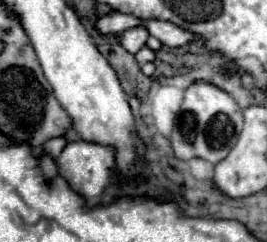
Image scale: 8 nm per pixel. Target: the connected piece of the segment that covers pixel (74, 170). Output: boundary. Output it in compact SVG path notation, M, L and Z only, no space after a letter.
M72 141L58 157L58 169L74 191L86 199L98 197L116 169L116 149L90 141Z

